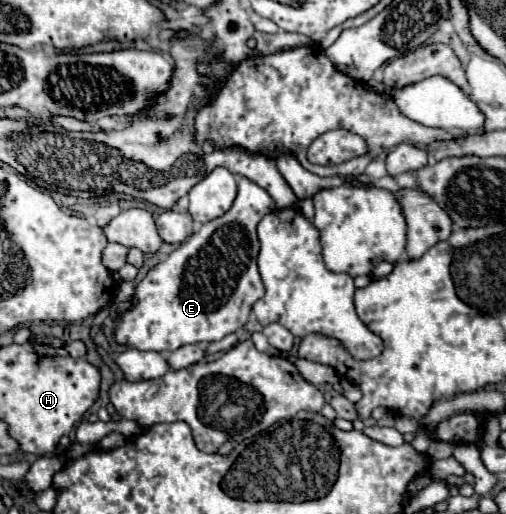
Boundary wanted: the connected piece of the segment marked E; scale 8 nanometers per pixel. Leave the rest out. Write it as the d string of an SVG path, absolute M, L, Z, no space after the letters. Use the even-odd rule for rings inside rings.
M242 178L238 184L238 196L232 208L224 216L212 222L206 222L182 246L178 246L164 262L156 264L142 282L136 284L136 304L132 310L124 312L118 318L116 340L120 344L134 346L138 350L174 352L184 344L222 340L226 334L232 334L240 326L244 326L252 310L252 304L264 296L264 284L256 264L258 252L260 252L256 226L274 208L276 204L264 188L260 188L248 178Z

